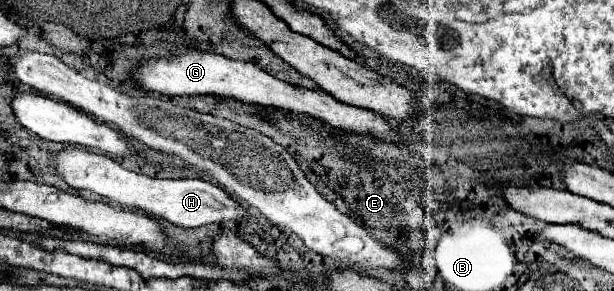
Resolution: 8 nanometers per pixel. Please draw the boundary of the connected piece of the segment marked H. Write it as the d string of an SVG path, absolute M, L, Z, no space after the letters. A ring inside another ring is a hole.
M59 150L55 152L55 170L61 174L61 178L73 186L73 188L83 188L91 190L95 194L101 194L111 200L115 206L123 208L135 208L141 210L149 216L155 218L167 218L169 222L183 226L183 228L193 228L193 226L205 226L205 224L221 224L221 222L239 222L247 220L249 212L235 202L223 188L205 182L201 178L187 180L187 178L177 178L177 180L159 180L143 174L135 174L131 170L125 170L119 162L115 162L109 156L95 154L89 150Z

